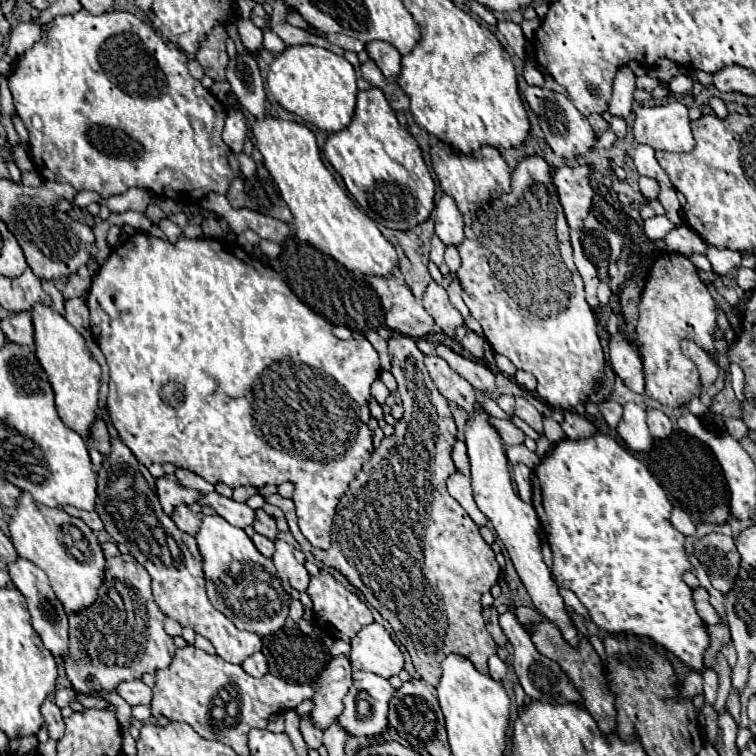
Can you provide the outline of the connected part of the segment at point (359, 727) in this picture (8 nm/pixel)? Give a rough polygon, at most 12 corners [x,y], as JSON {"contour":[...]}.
{"contour":[[354,672],[340,726],[380,734],[388,720],[390,682]]}

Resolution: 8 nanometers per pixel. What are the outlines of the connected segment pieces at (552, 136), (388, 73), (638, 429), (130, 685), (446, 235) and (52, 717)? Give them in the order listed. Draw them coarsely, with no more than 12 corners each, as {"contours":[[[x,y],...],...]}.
{"contours":[[[528,86],[524,98],[556,156],[586,154],[586,116],[558,92]],[[388,42],[366,44],[386,78],[400,72],[400,52]],[[624,406],[618,434],[630,450],[648,452],[646,410]],[[142,680],[122,682],[118,694],[130,704],[150,706],[152,688]],[[452,196],[436,204],[436,234],[450,246],[464,238],[464,220]],[[46,700],[42,716],[52,740],[64,736],[60,708]]]}

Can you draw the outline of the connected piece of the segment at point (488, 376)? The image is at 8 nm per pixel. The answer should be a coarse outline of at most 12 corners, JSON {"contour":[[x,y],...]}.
{"contour":[[444,344],[436,354],[476,390],[492,392],[494,374],[488,366],[456,354]]}

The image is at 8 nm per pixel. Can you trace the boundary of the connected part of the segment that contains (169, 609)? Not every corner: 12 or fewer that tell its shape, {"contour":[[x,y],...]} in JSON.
{"contour":[[120,438],[98,468],[104,530],[168,618],[242,664],[262,650],[206,594],[196,538]]}

